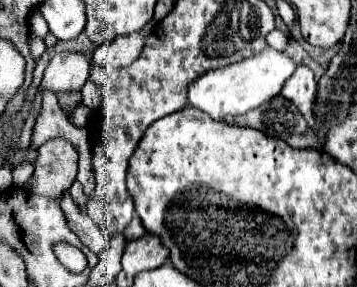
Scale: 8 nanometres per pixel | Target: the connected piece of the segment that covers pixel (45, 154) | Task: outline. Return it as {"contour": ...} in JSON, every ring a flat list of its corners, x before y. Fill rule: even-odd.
{"contour":[[55,138,43,144,33,164,35,172,25,184,27,192,51,198,55,196,53,184,59,184,59,198,67,194,77,176,77,158,77,148,63,138]]}

